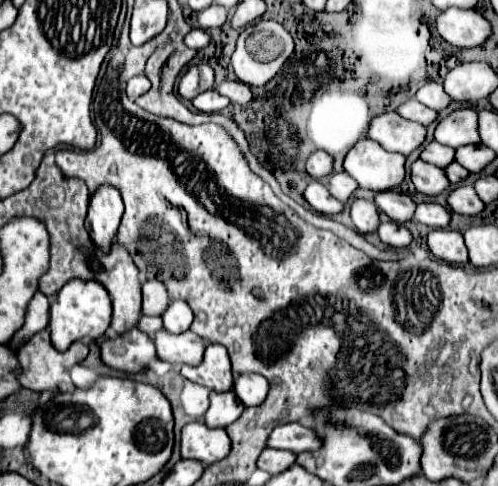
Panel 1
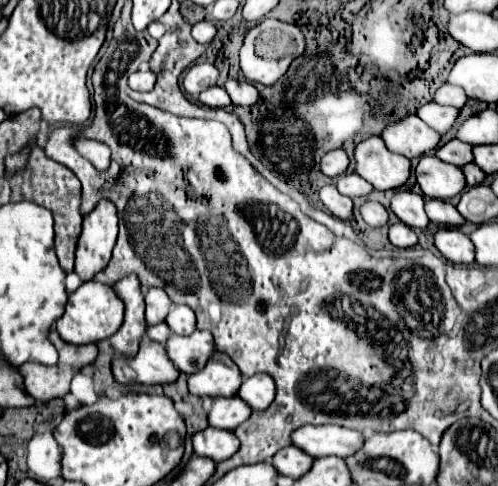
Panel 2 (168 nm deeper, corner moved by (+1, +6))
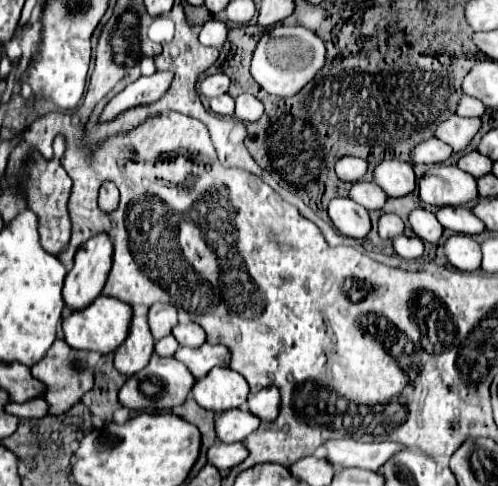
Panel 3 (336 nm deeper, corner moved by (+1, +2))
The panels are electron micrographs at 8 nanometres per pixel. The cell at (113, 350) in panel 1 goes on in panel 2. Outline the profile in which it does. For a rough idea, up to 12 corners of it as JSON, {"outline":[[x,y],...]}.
{"outline":[[143,336],[135,356],[115,356],[123,384],[169,384],[179,376],[163,344]]}

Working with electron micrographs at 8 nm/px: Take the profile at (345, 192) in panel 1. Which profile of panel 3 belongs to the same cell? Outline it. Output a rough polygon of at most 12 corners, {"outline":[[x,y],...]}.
{"outline":[[355,182],[349,198],[381,210],[389,196],[375,182]]}

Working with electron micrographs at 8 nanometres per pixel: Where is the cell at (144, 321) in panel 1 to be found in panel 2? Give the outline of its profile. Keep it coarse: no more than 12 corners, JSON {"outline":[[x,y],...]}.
{"outline":[[165,322],[147,328],[147,336],[155,342],[167,340],[171,330]]}

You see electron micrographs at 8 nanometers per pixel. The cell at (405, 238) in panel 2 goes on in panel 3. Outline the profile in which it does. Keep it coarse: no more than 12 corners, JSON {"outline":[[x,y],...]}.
{"outline":[[399,236],[393,248],[405,260],[423,256],[417,236]]}

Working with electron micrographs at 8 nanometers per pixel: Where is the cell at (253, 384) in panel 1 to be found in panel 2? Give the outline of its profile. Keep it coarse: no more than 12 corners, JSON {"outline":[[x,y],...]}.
{"outline":[[267,374],[243,380],[237,394],[253,410],[275,398],[275,382]]}

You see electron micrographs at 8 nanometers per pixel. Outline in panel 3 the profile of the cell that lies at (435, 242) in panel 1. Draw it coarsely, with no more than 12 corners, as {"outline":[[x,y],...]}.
{"outline":[[455,234],[445,244],[449,262],[465,272],[481,268],[481,246]]}

